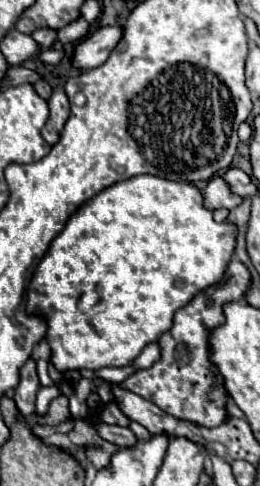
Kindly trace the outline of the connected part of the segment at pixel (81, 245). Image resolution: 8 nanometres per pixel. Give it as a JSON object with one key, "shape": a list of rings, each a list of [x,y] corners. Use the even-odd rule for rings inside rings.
{"shape":[[[135,175],[135,177],[129,177],[125,181],[105,187],[95,197],[91,197],[87,203],[83,203],[75,213],[71,213],[65,229],[51,241],[45,257],[35,267],[35,273],[27,289],[27,313],[41,317],[45,321],[47,343],[51,347],[51,363],[55,365],[57,371],[67,371],[67,369],[99,371],[103,367],[125,367],[141,353],[141,349],[147,343],[157,341],[165,331],[171,329],[173,315],[179,307],[187,305],[199,291],[221,281],[225,267],[233,255],[233,249],[235,249],[235,227],[227,221],[225,223],[213,221],[211,211],[203,207],[201,191],[193,183],[169,181],[169,179],[161,179],[155,175]]]}

